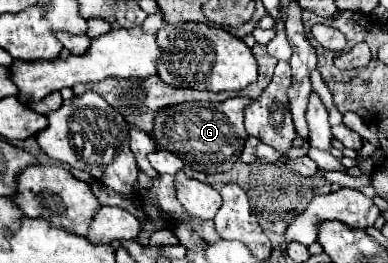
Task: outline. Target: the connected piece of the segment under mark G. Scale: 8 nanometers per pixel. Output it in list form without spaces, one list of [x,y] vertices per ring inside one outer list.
[[[235,97],[223,103],[201,105],[199,101],[187,101],[163,107],[155,113],[153,121],[153,141],[163,149],[177,153],[185,159],[185,165],[199,173],[223,173],[233,167],[233,163],[241,157],[247,133],[243,127],[243,109],[251,99]]]

